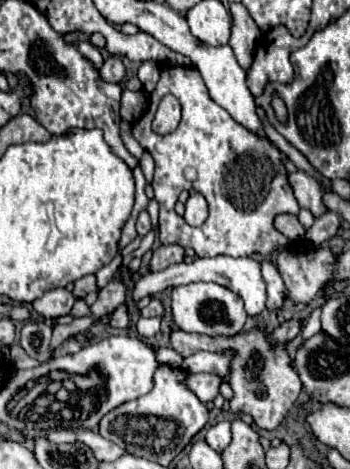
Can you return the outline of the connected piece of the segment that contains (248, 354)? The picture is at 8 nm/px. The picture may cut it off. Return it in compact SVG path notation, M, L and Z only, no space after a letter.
M174 330L170 336L170 342L172 342L172 348L182 358L188 358L188 356L196 354L198 350L222 352L222 350L234 348L238 352L238 356L230 364L230 386L234 390L230 408L232 408L232 412L250 414L254 418L256 426L260 426L260 428L278 428L278 424L284 420L286 412L294 406L294 402L302 390L302 382L290 364L286 348L270 348L270 344L266 344L266 334L262 330L242 332L238 336L232 336L230 340L226 340L224 336L208 338L208 336L186 334L182 330Z

